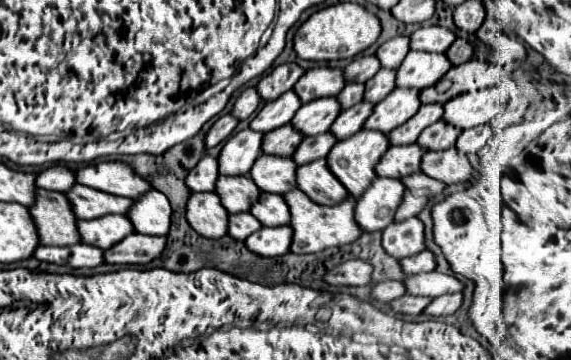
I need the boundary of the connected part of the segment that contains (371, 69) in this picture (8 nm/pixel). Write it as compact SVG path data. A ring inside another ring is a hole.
M374 55L358 57L344 67L344 77L346 83L366 83L370 77L378 73L378 69L380 69L380 61L376 61Z

